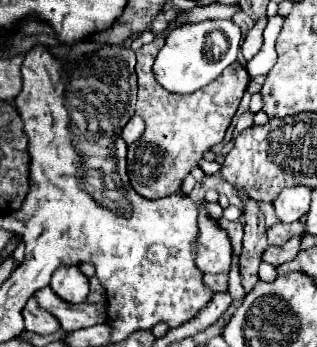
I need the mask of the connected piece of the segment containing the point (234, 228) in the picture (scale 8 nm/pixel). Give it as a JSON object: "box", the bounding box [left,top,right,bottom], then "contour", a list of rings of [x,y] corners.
{"box":[220,220,242,254],"contour":[[[220,220],[220,226],[228,232],[228,236],[230,236],[230,240],[232,240],[232,246],[234,246],[234,252],[236,254],[240,254],[240,238],[242,238],[242,224],[236,220],[236,222],[228,222],[228,220]]]}

